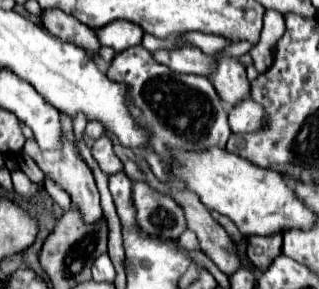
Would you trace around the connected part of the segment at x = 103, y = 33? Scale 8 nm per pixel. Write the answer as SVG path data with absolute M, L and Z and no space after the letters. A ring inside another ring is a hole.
M116 20L116 22L110 22L104 28L96 30L96 34L98 34L98 40L102 42L102 46L110 46L116 52L120 52L130 46L138 46L142 42L144 32L140 26L136 26L132 22Z

